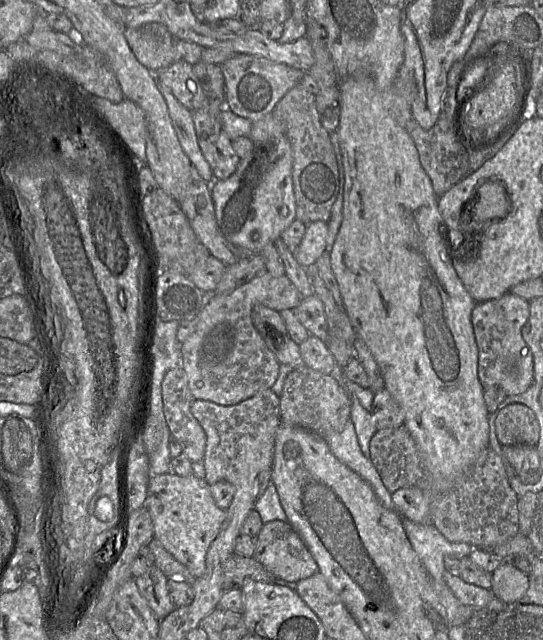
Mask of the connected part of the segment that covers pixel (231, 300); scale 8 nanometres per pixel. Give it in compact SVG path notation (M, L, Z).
M267 271L228 294L209 295L195 317L194 332L181 346L181 368L187 376L188 387L194 399L231 406L251 398L262 390L271 388L278 378L280 363L255 328L251 317L252 309L255 305L262 304L278 312L286 309L293 310L302 298L298 289L286 275L276 277Z

